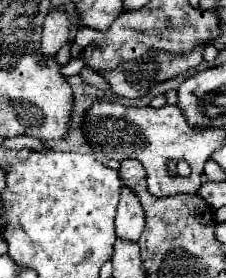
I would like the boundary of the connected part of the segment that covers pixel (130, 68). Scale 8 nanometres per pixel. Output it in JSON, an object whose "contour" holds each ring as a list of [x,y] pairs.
{"contour":[[[203,44],[201,46],[195,46],[187,54],[173,54],[173,52],[165,52],[165,50],[151,50],[151,52],[143,54],[141,58],[137,58],[133,62],[121,64],[115,70],[103,70],[101,74],[109,80],[111,90],[117,96],[123,96],[123,98],[139,98],[139,96],[145,96],[157,82],[163,82],[163,80],[169,80],[169,78],[173,78],[173,76],[177,76],[181,72],[187,72],[189,68],[199,66],[201,60],[203,60]]]}

